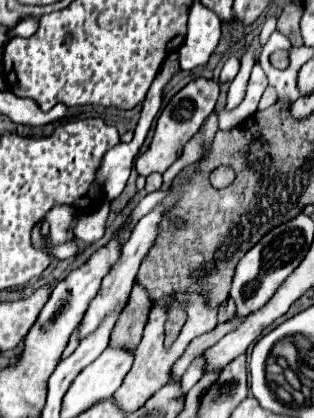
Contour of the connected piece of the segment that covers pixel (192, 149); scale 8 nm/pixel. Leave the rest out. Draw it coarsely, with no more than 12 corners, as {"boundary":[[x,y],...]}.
{"boundary":[[218,112],[208,116],[198,134],[184,146],[182,156],[164,174],[170,186],[184,166],[200,160],[218,132]]}

